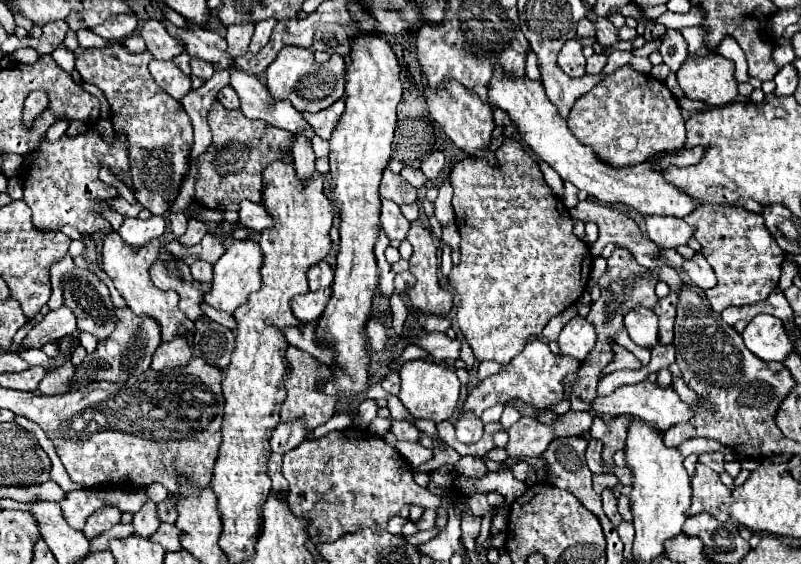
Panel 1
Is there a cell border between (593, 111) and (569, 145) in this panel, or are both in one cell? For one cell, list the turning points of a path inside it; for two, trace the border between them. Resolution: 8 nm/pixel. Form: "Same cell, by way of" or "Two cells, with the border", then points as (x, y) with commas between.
Two cells, with the border (567, 120), (570, 131), (580, 143), (590, 146), (592, 151), (595, 151), (596, 157), (603, 160), (605, 164), (613, 168), (620, 168)

